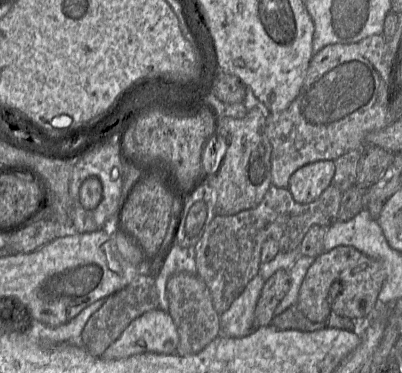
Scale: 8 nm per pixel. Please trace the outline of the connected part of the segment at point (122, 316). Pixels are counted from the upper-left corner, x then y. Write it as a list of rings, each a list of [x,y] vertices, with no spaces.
[[[140,273],[126,287],[106,298],[102,306],[89,318],[81,335],[82,347],[91,355],[100,357],[134,319],[158,308],[155,277],[151,274]]]

